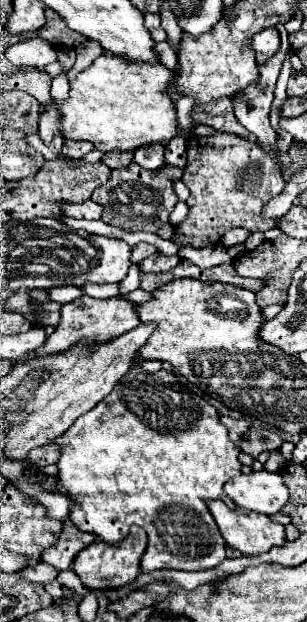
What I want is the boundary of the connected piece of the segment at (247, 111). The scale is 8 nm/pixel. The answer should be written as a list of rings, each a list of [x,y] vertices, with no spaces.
[[[281,24],[275,25],[275,29],[281,33],[281,47],[277,49],[277,53],[265,63],[259,67],[259,83],[257,87],[249,87],[249,91],[245,91],[245,99],[241,99],[241,103],[235,103],[235,117],[239,119],[239,123],[257,137],[257,145],[281,167],[281,171],[285,171],[283,163],[281,163],[281,153],[277,151],[277,143],[279,143],[279,135],[277,131],[271,127],[269,123],[269,111],[271,111],[271,101],[273,101],[273,89],[275,89],[275,81],[279,77],[279,71],[281,71],[281,65],[289,53],[289,43],[287,43],[287,31]]]

